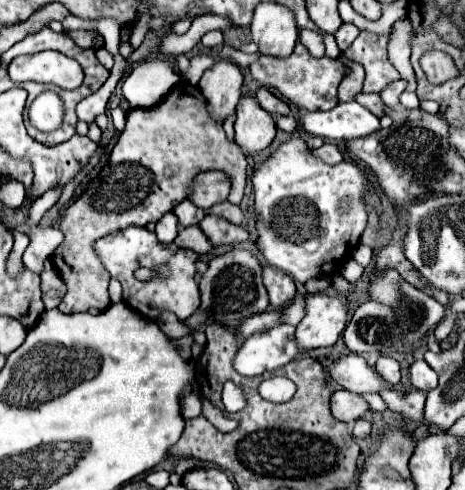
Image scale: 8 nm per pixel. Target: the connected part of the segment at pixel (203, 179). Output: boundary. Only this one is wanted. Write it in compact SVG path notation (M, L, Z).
M221 170L203 172L195 178L191 202L195 206L201 206L203 210L209 210L213 204L227 200L229 190L231 190L231 180L225 172Z

